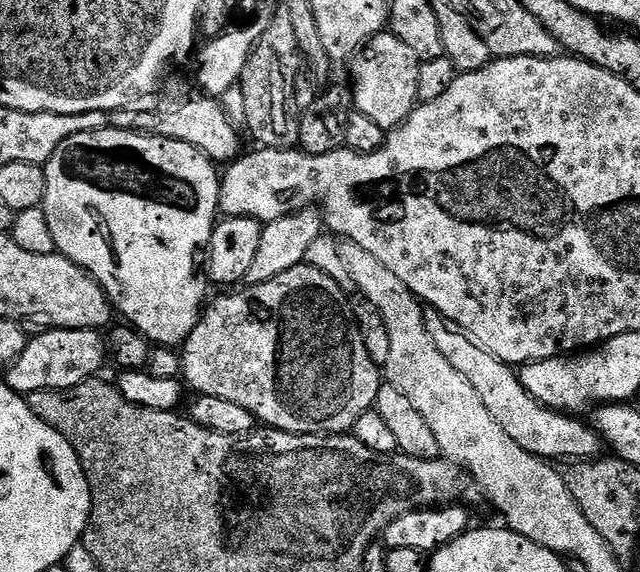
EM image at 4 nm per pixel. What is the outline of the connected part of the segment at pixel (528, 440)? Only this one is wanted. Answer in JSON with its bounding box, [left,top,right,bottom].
[424,308,602,460]

